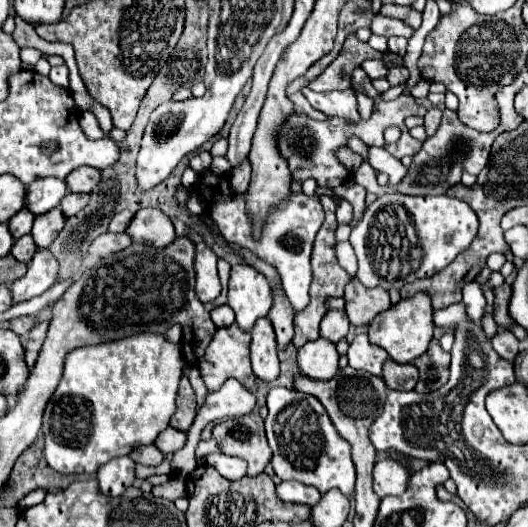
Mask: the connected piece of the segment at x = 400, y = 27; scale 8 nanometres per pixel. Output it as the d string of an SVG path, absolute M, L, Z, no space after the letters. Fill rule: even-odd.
M376 16L376 18L372 18L370 30L372 30L374 34L386 36L386 38L390 38L390 36L404 36L406 40L412 38L412 34L414 34L414 30L412 30L408 24L404 24L404 22L400 22L400 20L384 18L384 16Z

